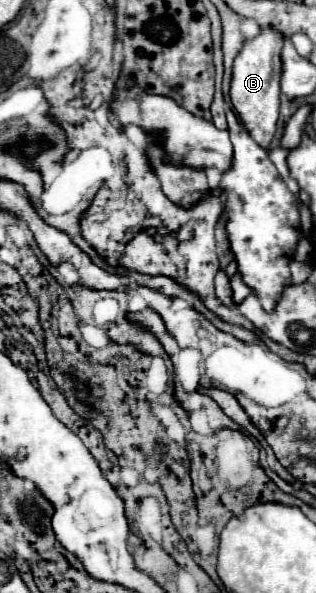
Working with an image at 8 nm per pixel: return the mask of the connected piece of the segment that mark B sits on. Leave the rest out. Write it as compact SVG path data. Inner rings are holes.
M264 27L256 37L246 41L244 49L234 59L232 67L232 87L230 87L232 107L238 113L246 131L252 135L252 139L264 149L270 145L276 133L276 121L280 109L282 47L284 47L284 35L274 27Z

